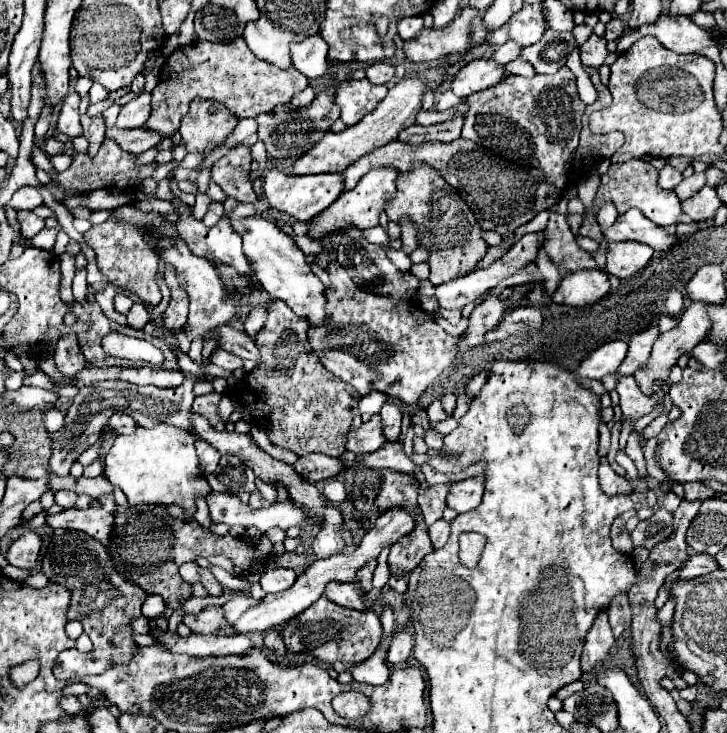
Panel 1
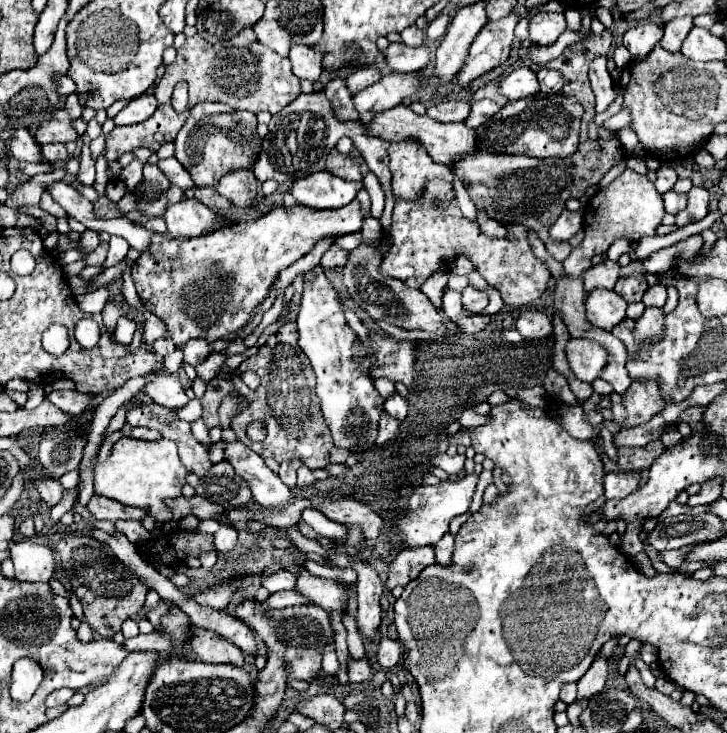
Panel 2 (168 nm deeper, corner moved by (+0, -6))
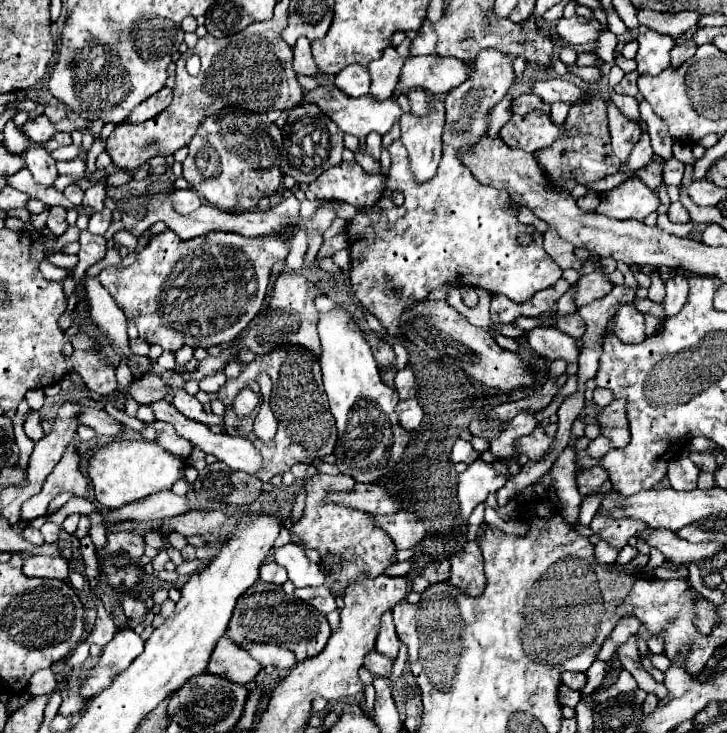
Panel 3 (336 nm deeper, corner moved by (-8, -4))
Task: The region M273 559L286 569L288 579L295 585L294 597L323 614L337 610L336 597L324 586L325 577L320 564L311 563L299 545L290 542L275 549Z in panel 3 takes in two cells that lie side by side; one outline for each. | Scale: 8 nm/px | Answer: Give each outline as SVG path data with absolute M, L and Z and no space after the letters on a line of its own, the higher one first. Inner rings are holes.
M290 542L275 549L273 559L286 569L295 588L324 586L325 577L320 564L311 563L299 545Z
M326 586L296 588L294 597L309 603L309 605L315 607L323 614L331 613L338 608L335 604L336 597Z

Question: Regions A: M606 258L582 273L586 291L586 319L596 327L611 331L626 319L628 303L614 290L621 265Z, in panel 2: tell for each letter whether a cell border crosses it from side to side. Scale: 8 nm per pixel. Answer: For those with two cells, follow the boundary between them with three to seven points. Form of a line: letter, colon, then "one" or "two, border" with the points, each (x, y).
A: two, border (613, 290), (598, 287), (586, 292)

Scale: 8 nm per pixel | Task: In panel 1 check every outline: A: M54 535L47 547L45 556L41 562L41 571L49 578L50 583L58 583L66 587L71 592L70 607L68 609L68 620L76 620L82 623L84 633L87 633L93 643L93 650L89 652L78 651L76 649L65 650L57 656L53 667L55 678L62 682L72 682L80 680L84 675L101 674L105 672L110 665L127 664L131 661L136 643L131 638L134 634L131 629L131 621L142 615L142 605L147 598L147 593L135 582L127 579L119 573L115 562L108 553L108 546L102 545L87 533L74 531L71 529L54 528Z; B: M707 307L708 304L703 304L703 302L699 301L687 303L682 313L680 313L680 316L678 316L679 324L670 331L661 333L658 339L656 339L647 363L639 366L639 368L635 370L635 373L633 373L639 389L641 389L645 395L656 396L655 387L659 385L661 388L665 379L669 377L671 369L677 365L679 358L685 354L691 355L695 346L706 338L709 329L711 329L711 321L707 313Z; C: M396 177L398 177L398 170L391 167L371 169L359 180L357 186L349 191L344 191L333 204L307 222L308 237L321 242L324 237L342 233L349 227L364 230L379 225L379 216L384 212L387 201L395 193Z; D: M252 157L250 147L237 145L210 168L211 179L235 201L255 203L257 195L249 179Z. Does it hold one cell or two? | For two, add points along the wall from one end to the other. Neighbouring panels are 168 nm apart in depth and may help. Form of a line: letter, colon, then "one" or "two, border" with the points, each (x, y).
A: one
B: one
C: one
D: one

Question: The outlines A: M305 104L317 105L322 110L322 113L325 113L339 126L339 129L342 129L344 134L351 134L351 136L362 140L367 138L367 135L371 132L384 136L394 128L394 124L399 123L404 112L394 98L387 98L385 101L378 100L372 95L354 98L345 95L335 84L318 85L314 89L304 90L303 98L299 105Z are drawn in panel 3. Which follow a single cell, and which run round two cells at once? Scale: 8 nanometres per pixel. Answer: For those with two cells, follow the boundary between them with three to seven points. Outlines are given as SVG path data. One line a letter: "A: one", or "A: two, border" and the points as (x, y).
A: one

